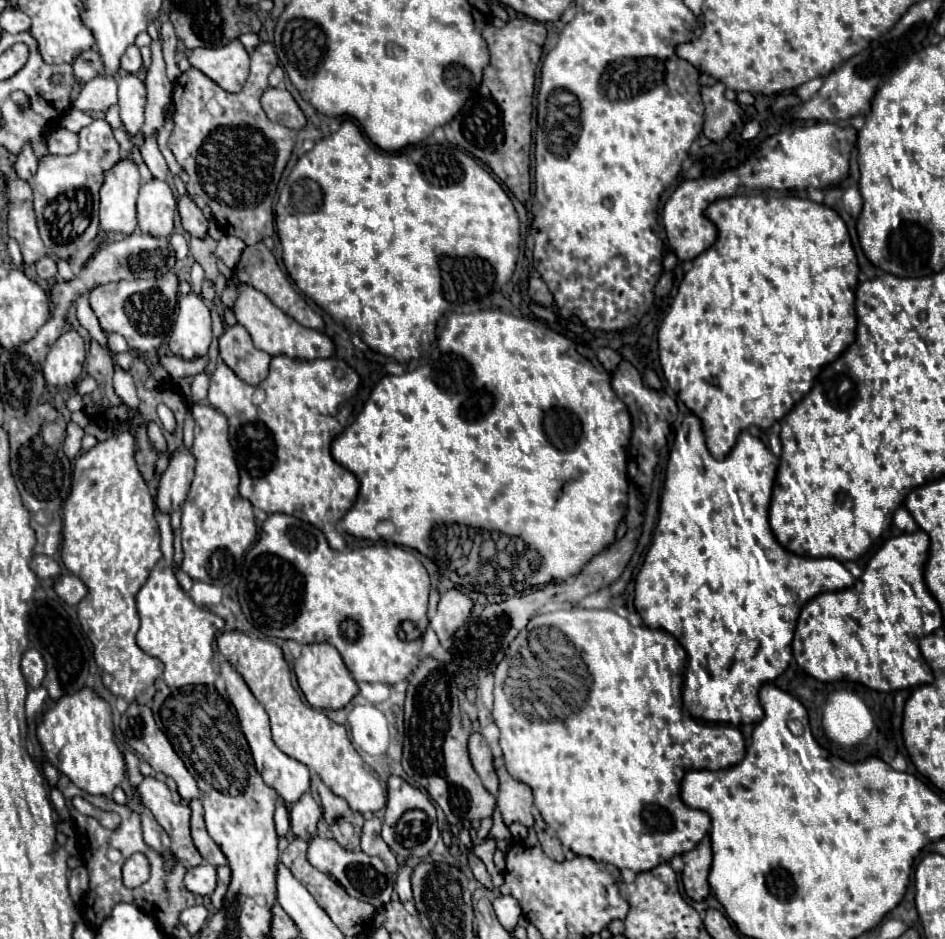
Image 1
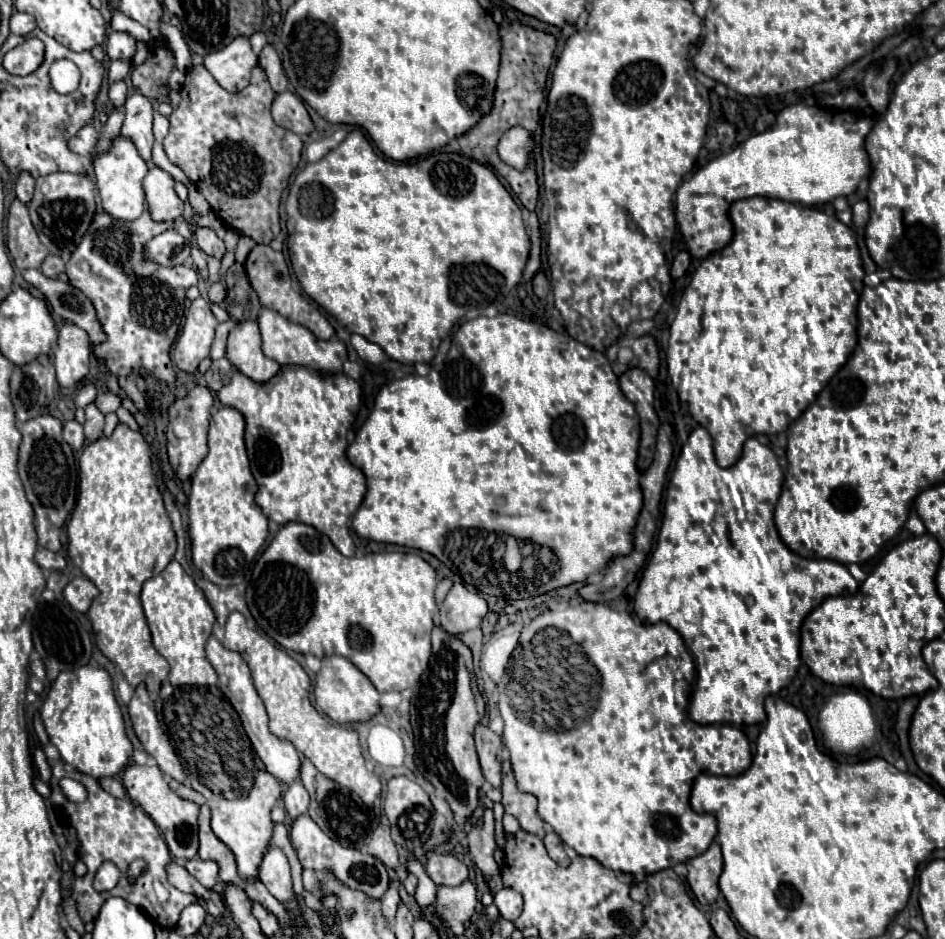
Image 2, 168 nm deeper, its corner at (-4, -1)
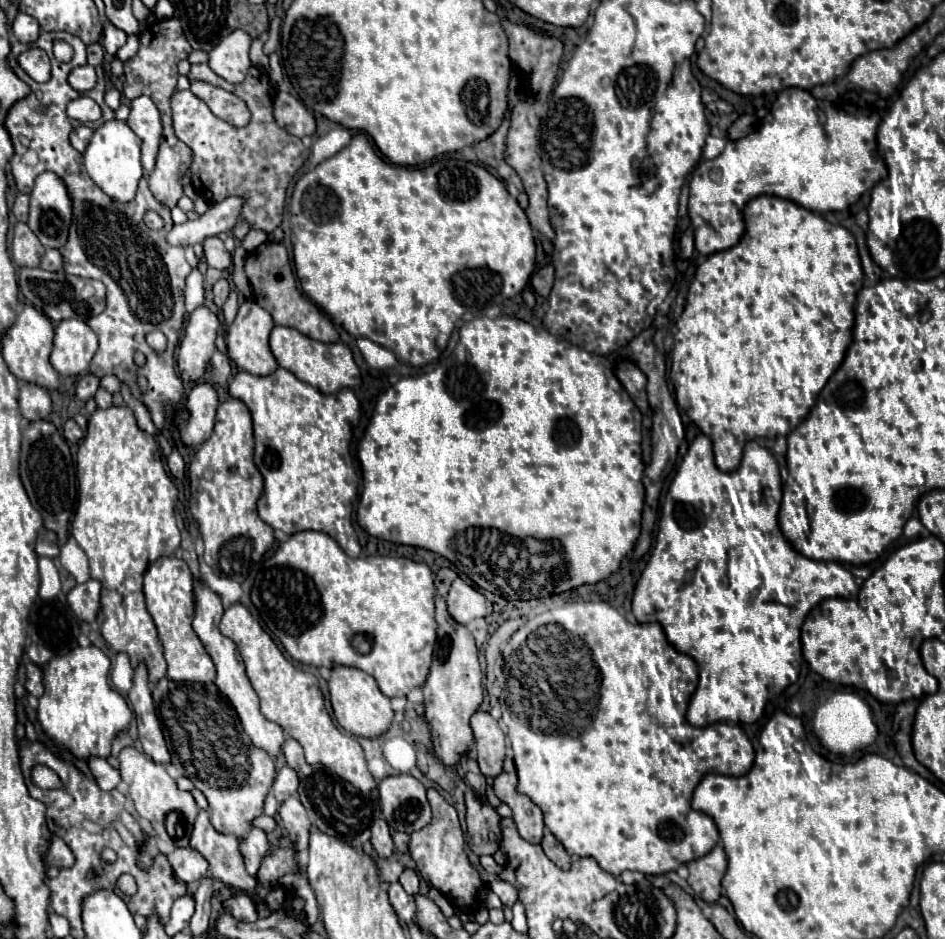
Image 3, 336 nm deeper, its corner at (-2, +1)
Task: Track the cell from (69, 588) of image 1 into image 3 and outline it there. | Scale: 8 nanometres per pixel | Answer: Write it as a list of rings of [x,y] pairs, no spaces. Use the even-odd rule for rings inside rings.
[[[89,579],[87,583],[83,585],[77,585],[69,591],[67,595],[67,601],[69,601],[69,607],[73,609],[73,613],[85,621],[85,623],[91,623],[97,619],[97,613],[101,609],[101,603],[99,603],[99,591],[101,591],[101,583],[99,581],[93,581]]]

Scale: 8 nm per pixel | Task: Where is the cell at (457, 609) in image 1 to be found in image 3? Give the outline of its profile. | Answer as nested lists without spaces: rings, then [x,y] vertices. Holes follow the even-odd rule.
[[[461,577],[453,581],[447,593],[447,607],[451,617],[461,625],[467,625],[477,617],[487,617],[491,613],[491,603],[485,599],[485,595],[467,585]]]

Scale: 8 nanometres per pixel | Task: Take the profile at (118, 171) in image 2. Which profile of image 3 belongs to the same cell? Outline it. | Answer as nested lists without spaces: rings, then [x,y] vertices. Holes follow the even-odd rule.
[[[111,119],[111,121],[103,123],[99,129],[95,129],[95,133],[93,133],[83,157],[85,157],[85,167],[87,167],[89,177],[109,197],[115,197],[117,201],[131,201],[135,197],[137,183],[143,177],[141,141],[139,141],[139,137],[131,131],[131,127],[125,121]]]

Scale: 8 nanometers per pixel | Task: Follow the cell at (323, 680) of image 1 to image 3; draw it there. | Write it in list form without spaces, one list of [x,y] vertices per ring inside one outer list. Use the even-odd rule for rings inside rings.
[[[333,667],[329,679],[329,693],[331,693],[331,707],[337,723],[351,735],[375,739],[381,737],[393,723],[393,709],[391,701],[381,693],[377,681],[361,669],[355,667]]]

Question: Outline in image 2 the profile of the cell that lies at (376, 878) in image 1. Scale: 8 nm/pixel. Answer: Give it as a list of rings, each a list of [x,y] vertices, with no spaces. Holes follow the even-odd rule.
[[[301,815],[293,821],[293,831],[291,831],[291,843],[297,849],[299,861],[305,869],[315,869],[315,871],[323,871],[323,873],[331,873],[337,881],[341,881],[343,885],[347,885],[349,889],[355,891],[363,891],[369,899],[379,901],[387,889],[389,889],[389,873],[385,869],[385,865],[367,853],[361,853],[357,849],[351,847],[343,847],[341,843],[337,843],[335,839],[329,839],[319,827],[317,823],[313,823],[313,819],[309,815]]]

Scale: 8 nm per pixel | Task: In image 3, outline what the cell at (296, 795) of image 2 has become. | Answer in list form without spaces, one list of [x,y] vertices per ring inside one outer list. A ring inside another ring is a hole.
[[[285,765],[281,771],[277,771],[271,791],[273,791],[273,795],[275,795],[277,801],[285,801],[289,795],[295,795],[297,785],[299,785],[297,773],[289,765]]]

